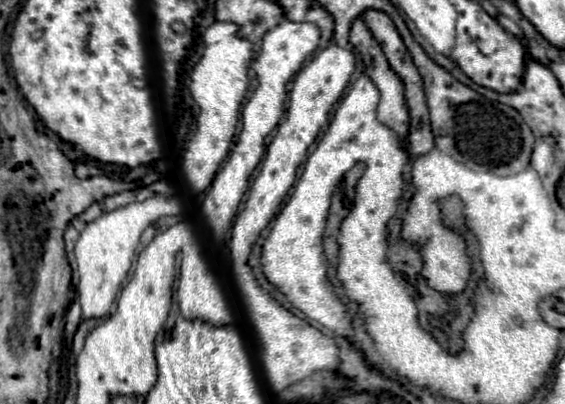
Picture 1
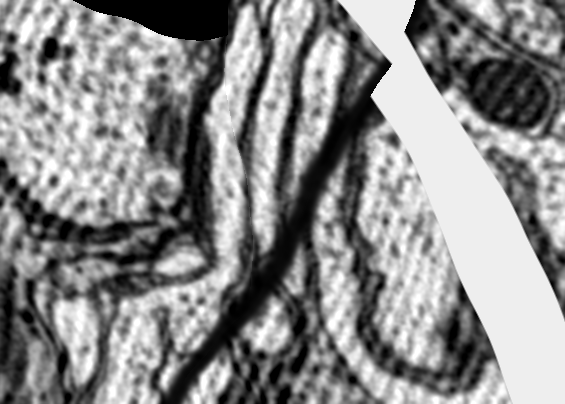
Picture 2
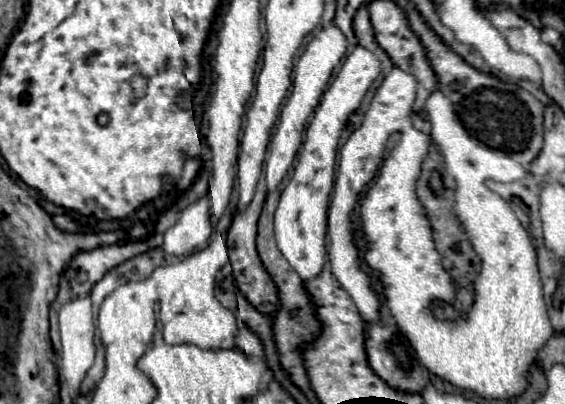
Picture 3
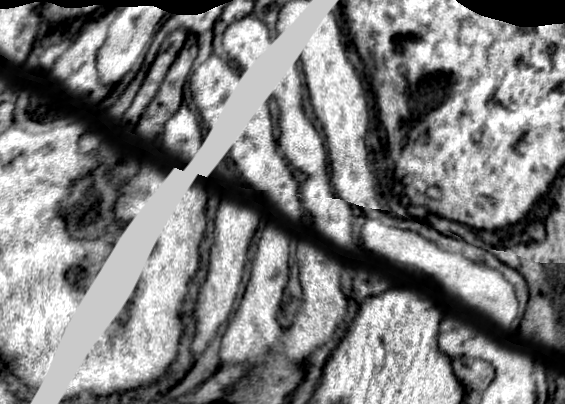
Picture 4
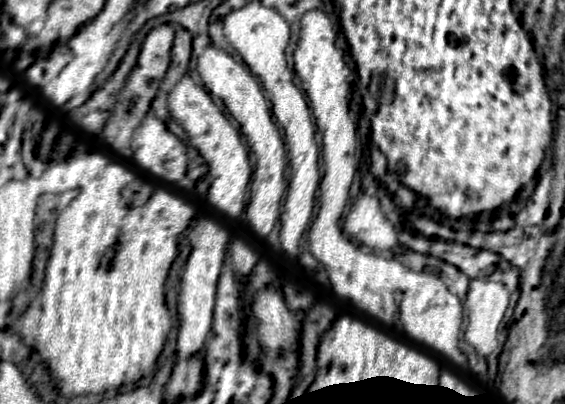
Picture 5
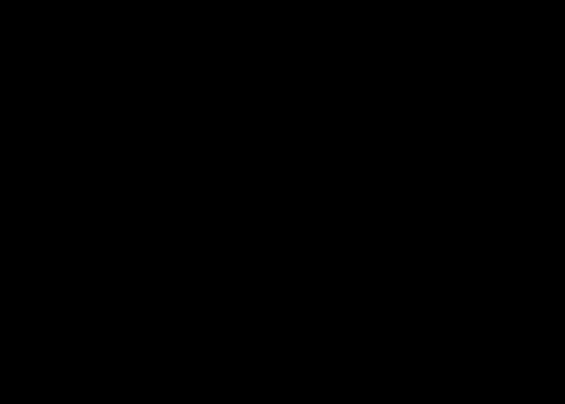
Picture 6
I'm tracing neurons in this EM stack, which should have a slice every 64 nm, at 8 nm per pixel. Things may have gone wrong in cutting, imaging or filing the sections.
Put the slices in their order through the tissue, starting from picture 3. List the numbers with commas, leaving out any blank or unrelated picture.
3, 5, 2, 1, 4

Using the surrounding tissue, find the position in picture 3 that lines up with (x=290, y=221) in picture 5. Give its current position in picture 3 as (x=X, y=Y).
(x=252, y=174)

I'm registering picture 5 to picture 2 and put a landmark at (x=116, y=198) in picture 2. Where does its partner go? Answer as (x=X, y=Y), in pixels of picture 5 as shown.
(x=434, y=166)

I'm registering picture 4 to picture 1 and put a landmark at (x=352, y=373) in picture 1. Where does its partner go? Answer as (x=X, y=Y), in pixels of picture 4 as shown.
(x=214, y=383)

